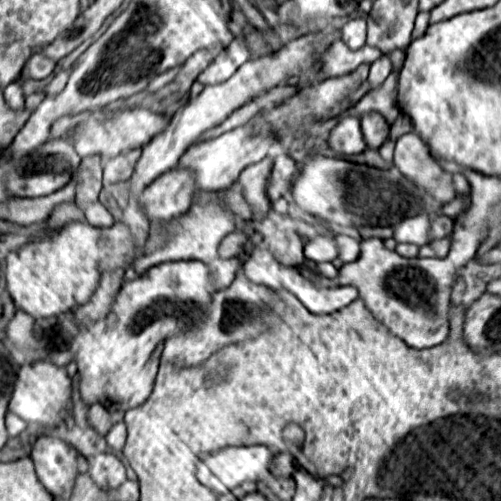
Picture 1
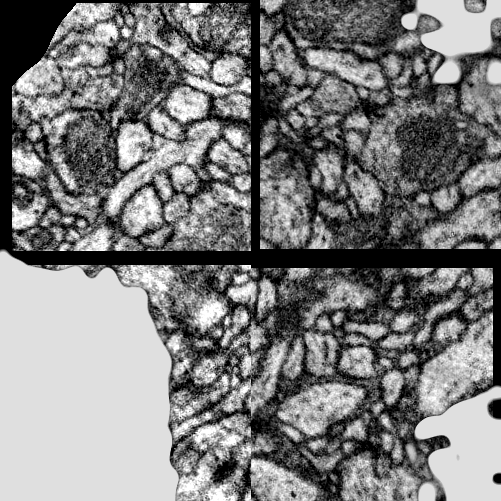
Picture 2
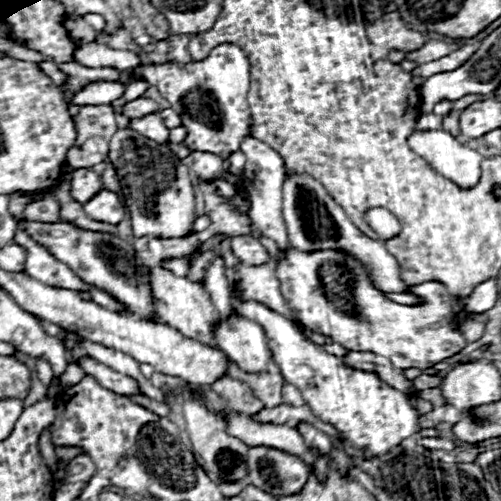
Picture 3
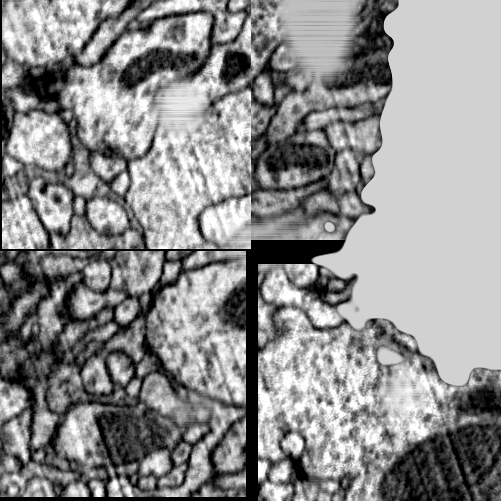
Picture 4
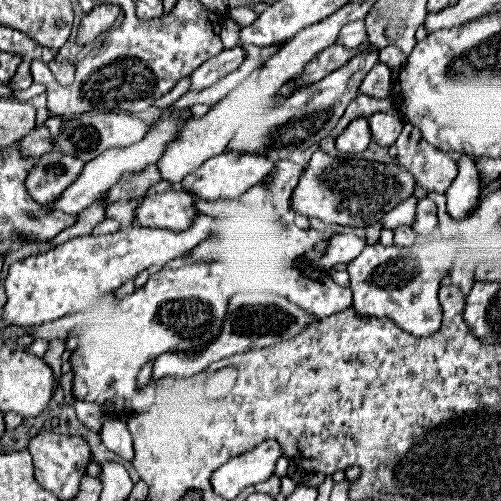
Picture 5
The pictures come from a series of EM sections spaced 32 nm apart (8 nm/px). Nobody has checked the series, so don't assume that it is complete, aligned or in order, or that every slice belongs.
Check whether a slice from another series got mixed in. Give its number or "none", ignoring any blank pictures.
2

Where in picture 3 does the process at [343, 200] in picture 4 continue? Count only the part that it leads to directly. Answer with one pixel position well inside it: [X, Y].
[290, 394]

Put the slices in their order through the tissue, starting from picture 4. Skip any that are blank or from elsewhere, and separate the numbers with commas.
4, 1, 3, 5

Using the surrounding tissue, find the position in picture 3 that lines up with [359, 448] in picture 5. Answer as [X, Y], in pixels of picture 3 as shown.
[369, 59]

